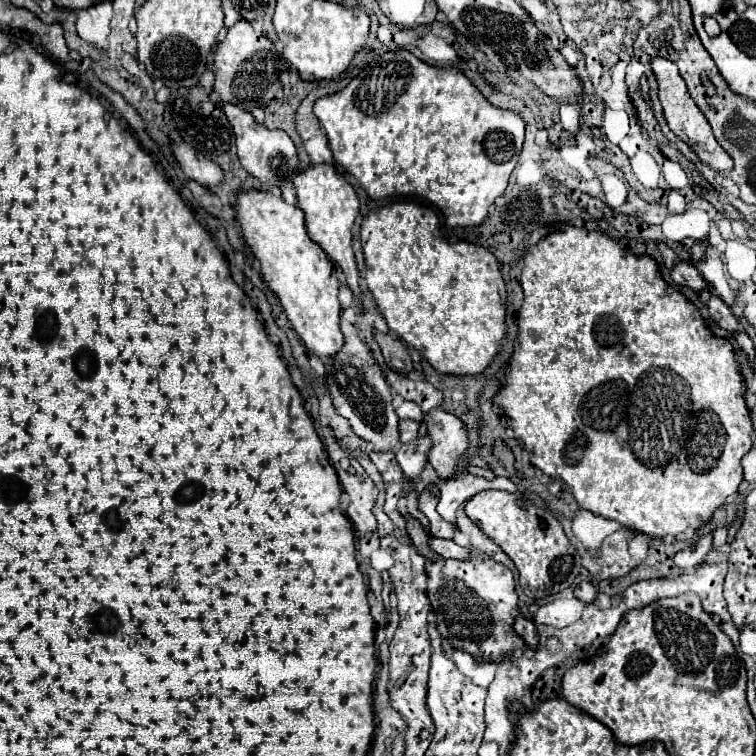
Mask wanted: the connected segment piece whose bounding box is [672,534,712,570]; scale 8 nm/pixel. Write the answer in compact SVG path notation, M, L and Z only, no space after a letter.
M704 534L694 546L678 552L672 560L680 570L692 570L706 558L706 554L710 552L710 544L712 544L712 534Z

